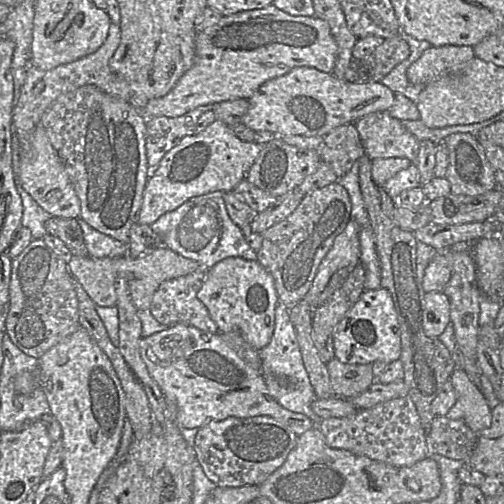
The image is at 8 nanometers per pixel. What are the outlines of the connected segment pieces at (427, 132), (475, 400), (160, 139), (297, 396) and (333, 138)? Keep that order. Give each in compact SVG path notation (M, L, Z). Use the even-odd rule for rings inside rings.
M496 117L475 124L453 125L437 128L427 127L421 120L407 120L402 122L405 128L419 141L443 142L447 136L455 133L472 133L477 135L480 129L496 122Z
M455 369L450 375L449 382L456 392L457 400L445 416L449 419L462 420L475 432L489 427L492 408L472 378L464 371Z
M202 105L174 118L165 116L146 118L146 153L150 168L155 168L181 139L194 134L193 128L198 118L213 109L214 105Z
M279 300L275 309L275 328L270 342L259 350L261 360L260 372L270 396L284 409L304 414L316 423L311 410L311 402L316 399L308 373L305 369L296 331L290 320L288 310Z
M354 123L339 126L328 134L314 149L322 162L342 178L353 164L365 155L365 149Z

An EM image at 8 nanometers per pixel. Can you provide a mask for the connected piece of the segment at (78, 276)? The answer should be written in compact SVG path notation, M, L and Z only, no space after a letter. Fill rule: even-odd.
M164 245L138 257L127 254L104 258L93 258L88 255L73 256L67 263L72 276L97 306L116 307L117 282L125 280L131 301L137 310L149 310L152 297L163 281L184 276L202 268L196 261L185 258Z

